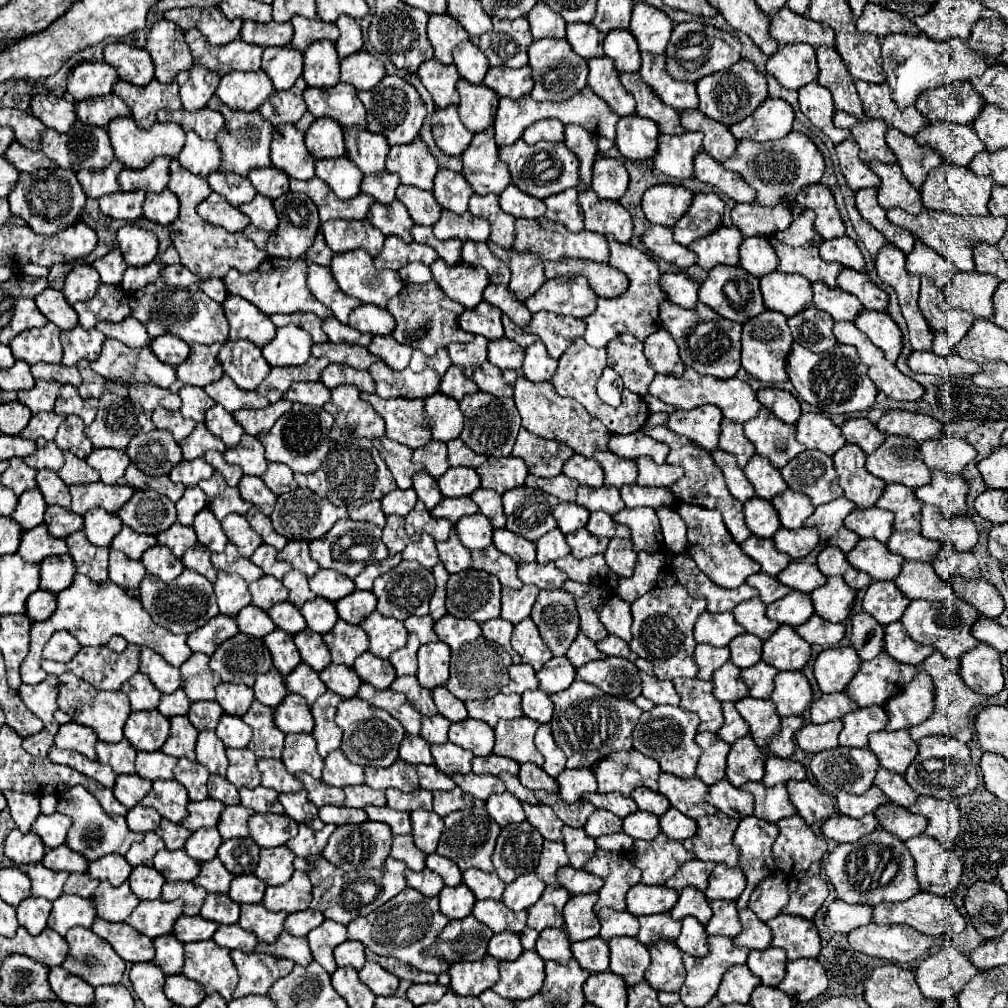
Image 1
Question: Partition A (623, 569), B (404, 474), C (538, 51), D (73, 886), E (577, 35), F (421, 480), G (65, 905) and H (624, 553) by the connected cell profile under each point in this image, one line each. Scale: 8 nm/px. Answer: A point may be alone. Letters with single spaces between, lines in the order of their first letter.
A H
B
C
D
E
F
G

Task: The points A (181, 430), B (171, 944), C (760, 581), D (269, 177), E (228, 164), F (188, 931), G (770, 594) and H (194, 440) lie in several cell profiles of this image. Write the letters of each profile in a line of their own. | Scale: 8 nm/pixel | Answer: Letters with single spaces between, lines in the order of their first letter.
A
B
C G
D
E
F
H

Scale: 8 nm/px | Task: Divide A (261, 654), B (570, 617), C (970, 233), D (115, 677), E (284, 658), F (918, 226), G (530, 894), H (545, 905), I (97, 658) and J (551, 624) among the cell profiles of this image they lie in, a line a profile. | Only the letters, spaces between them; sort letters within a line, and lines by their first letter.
A
B J
C F
D I
E
G
H

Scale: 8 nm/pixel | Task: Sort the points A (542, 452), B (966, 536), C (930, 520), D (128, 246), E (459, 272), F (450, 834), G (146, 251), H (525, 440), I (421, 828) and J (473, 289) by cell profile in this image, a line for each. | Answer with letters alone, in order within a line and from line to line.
A H
B C
D G
E J
F
I

